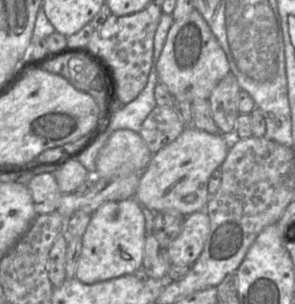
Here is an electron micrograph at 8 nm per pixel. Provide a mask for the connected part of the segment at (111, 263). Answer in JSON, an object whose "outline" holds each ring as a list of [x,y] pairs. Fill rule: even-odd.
{"outline":[[[134,198],[104,203],[92,213],[84,233],[75,278],[94,284],[138,271],[142,268],[145,242],[145,217]]]}

